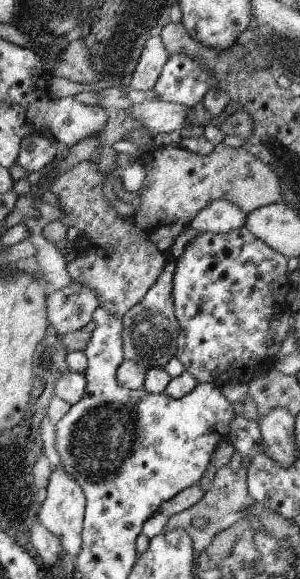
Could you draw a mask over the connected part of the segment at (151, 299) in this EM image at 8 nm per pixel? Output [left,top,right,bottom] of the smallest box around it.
[123,258,180,370]

